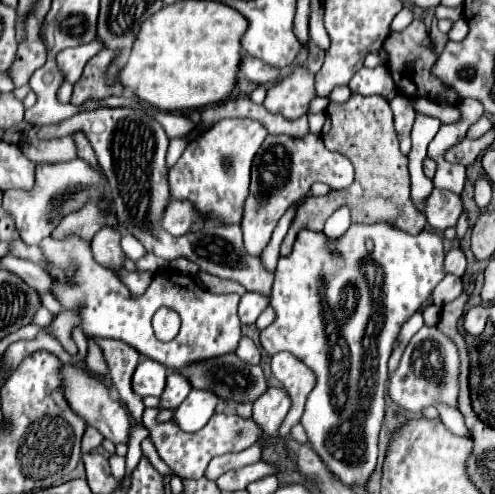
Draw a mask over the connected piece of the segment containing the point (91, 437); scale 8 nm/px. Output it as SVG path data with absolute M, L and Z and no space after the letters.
M88 426L86 432L84 432L84 436L82 436L82 452L90 452L90 450L98 448L100 442L102 442L102 438L104 438L104 436L102 436L96 428Z

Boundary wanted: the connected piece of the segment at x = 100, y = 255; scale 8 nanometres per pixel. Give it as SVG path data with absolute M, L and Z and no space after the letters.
M102 226L92 240L94 260L100 266L112 270L116 276L124 268L124 258L126 258L124 250L120 246L120 238L122 238L122 234L116 226Z

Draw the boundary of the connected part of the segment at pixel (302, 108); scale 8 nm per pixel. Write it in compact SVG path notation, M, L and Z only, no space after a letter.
M298 68L288 78L268 88L264 108L268 112L284 112L284 118L296 120L306 114L308 104L314 96L312 74L306 68Z

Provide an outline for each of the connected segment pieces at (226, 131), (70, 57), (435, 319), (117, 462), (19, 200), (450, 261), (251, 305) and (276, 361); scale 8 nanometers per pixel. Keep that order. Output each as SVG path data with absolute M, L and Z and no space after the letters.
M220 120L214 124L192 140L180 160L170 168L172 200L192 200L192 204L196 204L200 212L210 214L214 222L240 224L242 204L248 196L252 158L266 136L264 126L254 120Z
M90 42L90 44L78 46L78 48L62 50L56 56L56 62L58 62L58 68L60 68L64 80L68 80L72 84L76 78L80 78L86 62L98 52L100 52L100 42Z
M430 304L423 309L422 315L424 318L424 324L428 326L436 325L440 320L441 307Z
M112 454L110 456L110 468L112 468L112 474L116 478L122 478L126 474L126 458L118 456L118 454Z
M70 160L62 164L40 164L36 170L36 184L32 190L22 192L22 190L10 190L4 192L2 198L2 208L6 214L12 216L16 232L20 234L20 240L28 246L38 244L42 238L52 234L60 218L72 210L78 210L84 206L86 200L96 202L104 194L106 182L102 172L94 172L86 162L82 160Z
M450 248L450 250L446 252L444 272L446 272L446 274L454 274L454 276L458 276L458 278L464 276L464 272L466 272L466 256L464 256L462 248Z
M246 292L240 298L240 308L238 308L240 322L242 324L254 324L266 306L268 306L268 296L264 296L260 292Z
M278 352L272 356L272 374L282 382L282 386L288 390L292 398L292 406L278 428L280 436L284 438L284 434L288 434L290 428L300 422L304 402L316 386L316 374L290 352Z

